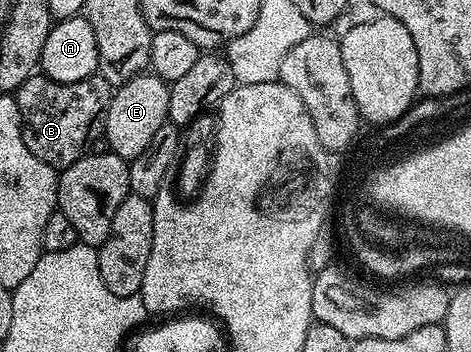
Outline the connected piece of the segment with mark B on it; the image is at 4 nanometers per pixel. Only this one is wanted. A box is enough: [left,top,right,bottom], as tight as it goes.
[16,73,115,169]

